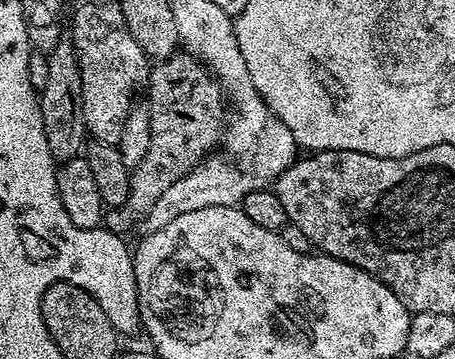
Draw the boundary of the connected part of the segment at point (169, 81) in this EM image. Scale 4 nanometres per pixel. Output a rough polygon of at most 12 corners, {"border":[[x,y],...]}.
{"border":[[194,55],[151,68],[150,150],[107,230],[125,233],[217,150],[226,95]]}

